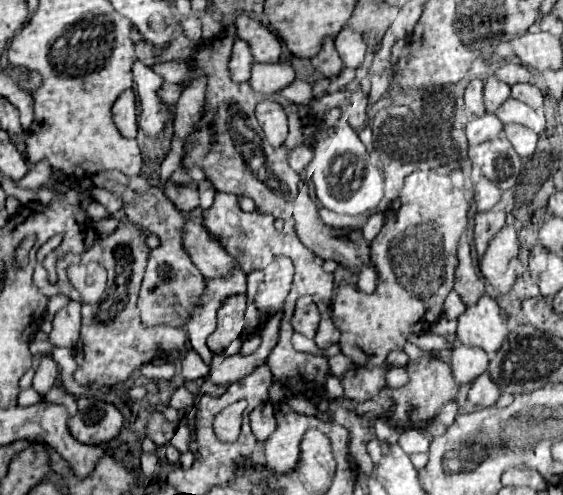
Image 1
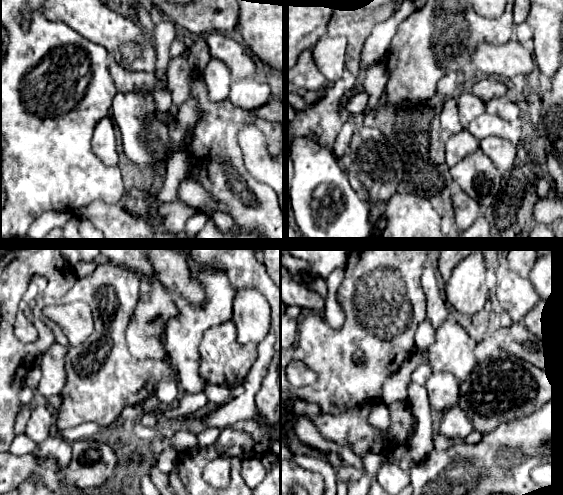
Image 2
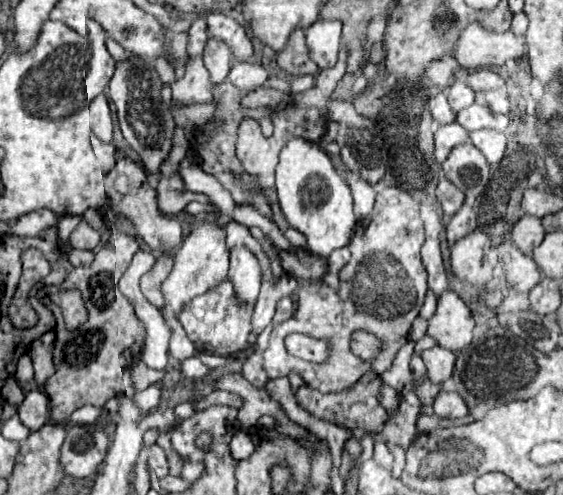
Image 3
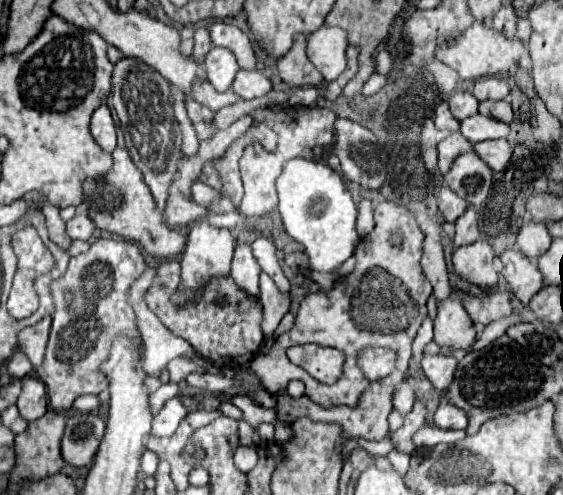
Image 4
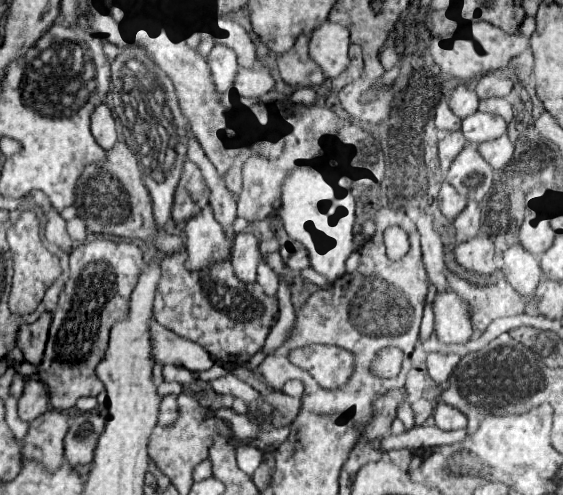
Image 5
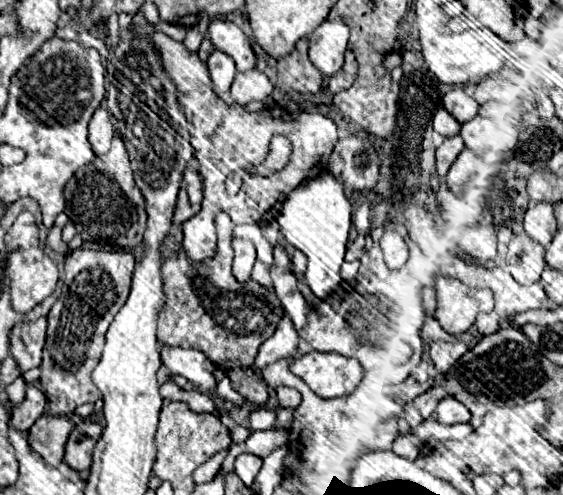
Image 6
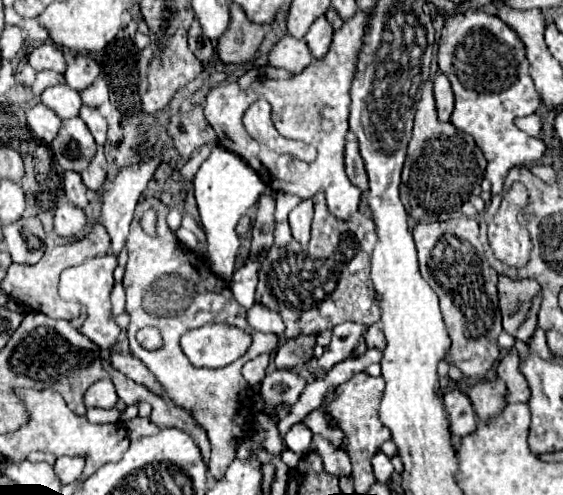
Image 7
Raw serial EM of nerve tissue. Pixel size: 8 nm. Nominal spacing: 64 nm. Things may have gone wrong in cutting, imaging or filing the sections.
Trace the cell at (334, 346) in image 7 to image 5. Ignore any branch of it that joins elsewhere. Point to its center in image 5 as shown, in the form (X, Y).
(169, 349)

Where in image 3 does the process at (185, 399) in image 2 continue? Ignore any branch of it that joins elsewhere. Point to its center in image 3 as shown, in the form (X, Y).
(193, 368)

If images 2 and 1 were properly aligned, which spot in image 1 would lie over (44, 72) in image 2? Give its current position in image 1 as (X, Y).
(71, 40)

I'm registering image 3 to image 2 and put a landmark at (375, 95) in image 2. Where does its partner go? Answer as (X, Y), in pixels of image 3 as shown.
(367, 85)

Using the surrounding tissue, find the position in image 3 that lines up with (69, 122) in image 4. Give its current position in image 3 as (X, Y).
(71, 133)

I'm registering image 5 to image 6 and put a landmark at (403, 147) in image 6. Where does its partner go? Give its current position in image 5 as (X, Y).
(406, 141)

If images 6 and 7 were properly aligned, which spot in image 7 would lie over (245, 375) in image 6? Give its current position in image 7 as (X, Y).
(300, 345)

